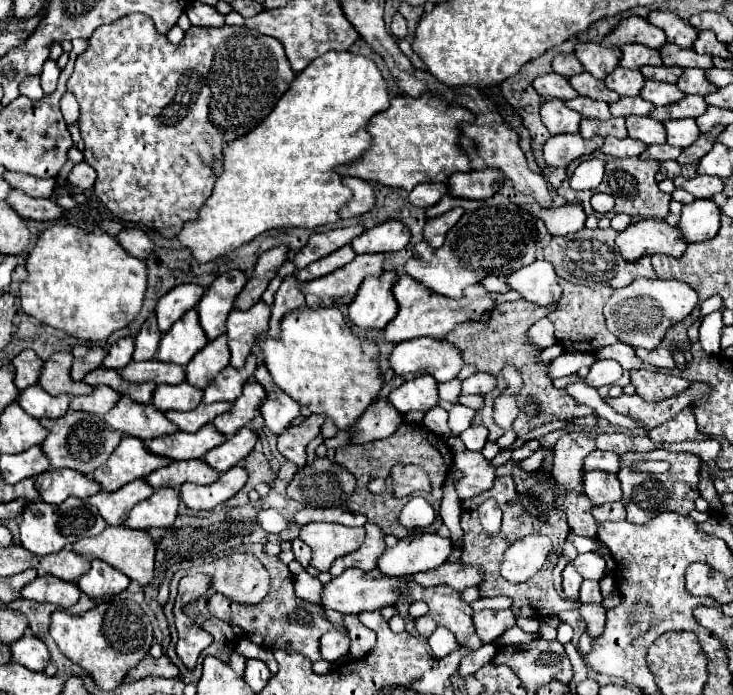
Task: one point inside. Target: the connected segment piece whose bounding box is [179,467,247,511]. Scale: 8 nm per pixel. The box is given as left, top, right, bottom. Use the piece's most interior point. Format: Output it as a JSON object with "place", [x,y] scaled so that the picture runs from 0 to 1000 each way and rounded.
{"place":[269,715]}

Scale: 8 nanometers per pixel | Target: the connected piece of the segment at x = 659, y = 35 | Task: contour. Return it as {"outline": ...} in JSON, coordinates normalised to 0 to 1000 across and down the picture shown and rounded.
{"outline":[[[861,22],[847,27],[842,39],[831,50],[825,50],[820,59],[820,65],[825,68],[834,68],[834,65],[847,68],[853,62],[874,62],[874,65],[899,71],[907,62],[907,47],[905,42],[888,36],[883,27]]]}

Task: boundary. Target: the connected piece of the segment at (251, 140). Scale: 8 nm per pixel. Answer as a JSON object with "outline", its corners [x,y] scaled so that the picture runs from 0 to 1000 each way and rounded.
{"outline":[[[449,73],[438,82],[432,82],[432,88],[422,91],[402,114],[400,119],[394,122],[394,128],[386,134],[386,140],[378,145],[375,157],[362,168],[362,174],[356,180],[351,180],[351,186],[340,188],[334,197],[323,200],[323,203],[315,203],[307,214],[307,246],[304,252],[296,258],[293,269],[291,269],[291,278],[288,283],[280,289],[280,295],[274,298],[271,304],[271,312],[266,318],[255,318],[255,324],[247,329],[244,335],[244,344],[247,350],[261,358],[261,364],[269,370],[269,376],[274,378],[282,378],[282,376],[291,376],[323,355],[329,355],[332,350],[340,350],[342,344],[348,344],[351,338],[367,332],[367,329],[381,329],[381,327],[419,327],[419,329],[430,329],[430,327],[438,327],[438,324],[446,324],[446,321],[457,321],[462,318],[462,301],[471,298],[476,292],[476,286],[482,283],[482,275],[476,269],[468,266],[465,260],[465,252],[457,246],[457,240],[462,237],[471,237],[471,235],[482,235],[487,232],[503,212],[506,212],[506,191],[501,188],[501,177],[509,165],[531,157],[531,125],[528,125],[528,117],[520,111],[520,102],[514,99],[514,94],[498,82],[498,79],[487,79],[487,76],[479,76],[479,73]]]}

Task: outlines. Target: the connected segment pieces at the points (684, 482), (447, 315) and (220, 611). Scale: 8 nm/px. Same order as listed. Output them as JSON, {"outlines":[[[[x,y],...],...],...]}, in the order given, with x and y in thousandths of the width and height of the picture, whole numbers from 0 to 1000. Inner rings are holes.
{"outlines":[[[[907,646],[885,649],[885,652],[853,652],[847,655],[847,675],[842,681],[850,704],[850,727],[855,732],[858,753],[883,753],[885,747],[896,744],[905,735],[921,735],[926,741],[937,741],[948,729],[948,718],[954,715],[954,669],[956,660],[945,652],[915,652]],[[872,660],[910,660],[915,675],[899,683],[888,681],[866,681],[861,678],[861,666]]],[[[547,396],[536,410],[536,424],[544,436],[544,447],[536,456],[536,462],[531,462],[531,468],[523,473],[523,485],[528,494],[547,494],[566,485],[607,488],[610,479],[615,479],[623,468],[634,462],[656,462],[656,465],[664,462],[670,445],[675,442],[675,433],[655,407],[637,413],[632,427],[623,432],[588,419],[585,413],[580,413],[577,407],[572,407],[558,396]]],[[[337,784],[337,793],[345,796],[359,810],[359,816],[367,822],[370,853],[362,859],[362,865],[356,865],[351,871],[323,871],[318,865],[312,865],[310,859],[302,859],[302,853],[291,853],[282,865],[285,882],[291,888],[304,891],[307,896],[326,899],[332,905],[332,911],[337,914],[337,919],[345,922],[348,928],[359,928],[370,937],[386,934],[392,940],[408,940],[408,942],[419,945],[422,951],[427,951],[427,948],[438,951],[435,919],[443,908],[452,905],[452,896],[443,888],[443,876],[438,871],[427,871],[422,865],[413,865],[402,856],[397,822],[392,819],[392,813],[386,813],[381,807],[381,801],[362,799],[359,784]]]]}

